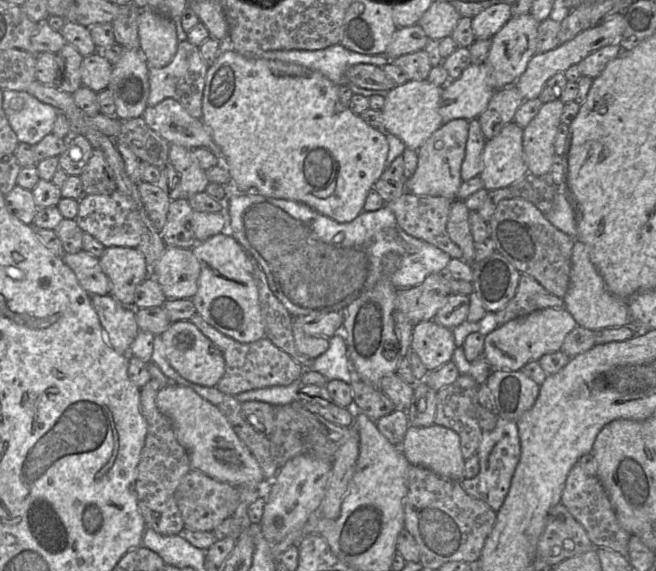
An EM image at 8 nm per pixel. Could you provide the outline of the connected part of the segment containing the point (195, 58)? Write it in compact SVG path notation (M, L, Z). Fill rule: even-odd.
M188 40L178 43L177 52L172 61L162 67L148 67L149 96L147 105L155 106L166 98L178 101L193 117L202 118L202 96L205 87L208 66L203 60L199 47Z

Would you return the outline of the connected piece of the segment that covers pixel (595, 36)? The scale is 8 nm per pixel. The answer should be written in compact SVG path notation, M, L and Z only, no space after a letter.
M623 13L606 16L597 26L582 31L575 38L558 47L544 53L536 53L530 59L525 72L517 79L514 85L516 85L525 100L538 98L546 82L555 74L565 72L569 67L580 63L591 53L604 46L619 44L619 39L625 28L626 19Z

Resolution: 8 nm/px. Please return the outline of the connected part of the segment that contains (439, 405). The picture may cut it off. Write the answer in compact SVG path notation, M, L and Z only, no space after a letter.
M461 374L452 384L437 391L434 423L459 435L465 460L476 453L483 433L476 416L480 405L478 388L471 376Z

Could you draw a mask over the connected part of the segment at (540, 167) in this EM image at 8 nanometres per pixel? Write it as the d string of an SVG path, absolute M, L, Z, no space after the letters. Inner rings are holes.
M561 99L543 103L538 114L523 129L523 150L529 173L548 176L553 164L555 139L564 110Z

